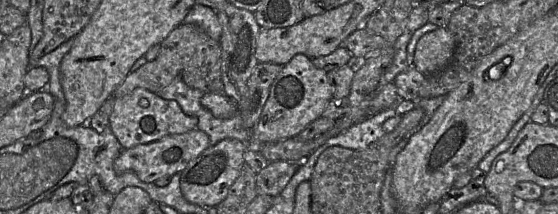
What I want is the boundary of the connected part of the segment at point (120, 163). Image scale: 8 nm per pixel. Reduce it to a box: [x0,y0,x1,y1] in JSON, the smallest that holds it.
[114,128,209,183]

